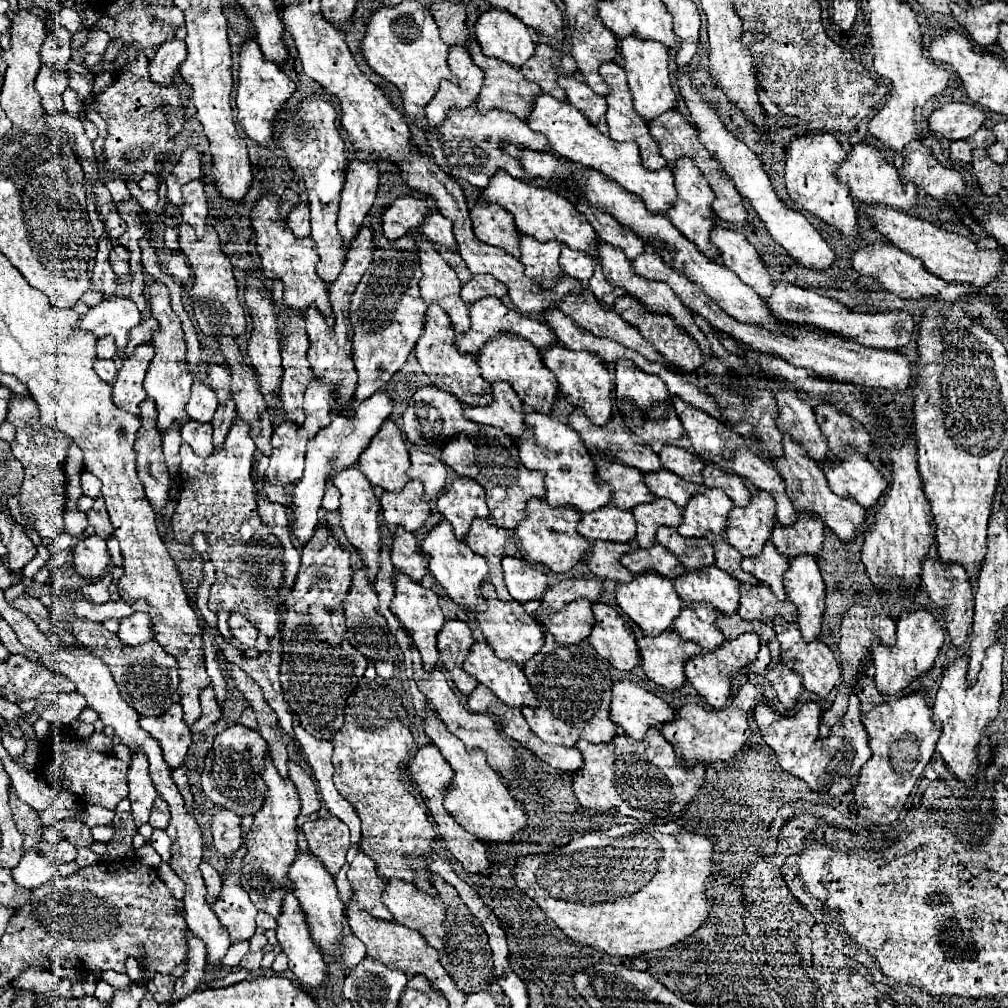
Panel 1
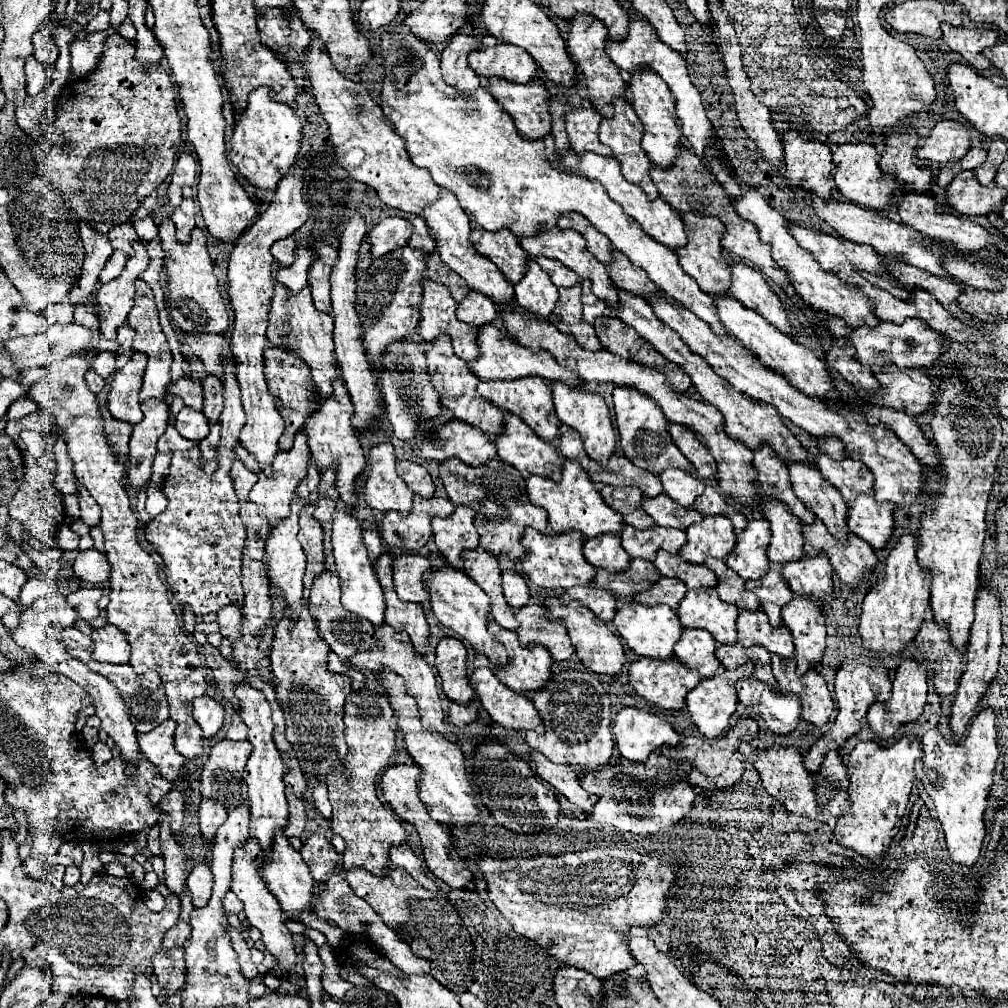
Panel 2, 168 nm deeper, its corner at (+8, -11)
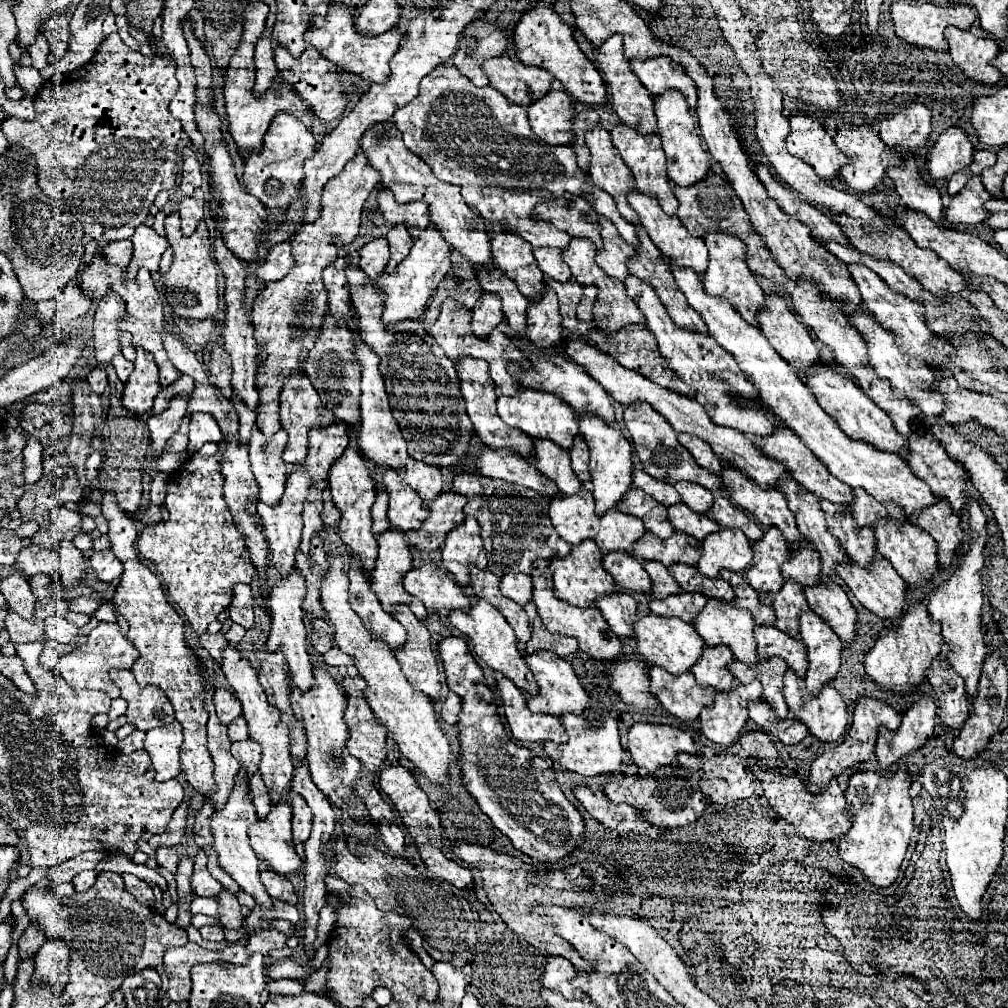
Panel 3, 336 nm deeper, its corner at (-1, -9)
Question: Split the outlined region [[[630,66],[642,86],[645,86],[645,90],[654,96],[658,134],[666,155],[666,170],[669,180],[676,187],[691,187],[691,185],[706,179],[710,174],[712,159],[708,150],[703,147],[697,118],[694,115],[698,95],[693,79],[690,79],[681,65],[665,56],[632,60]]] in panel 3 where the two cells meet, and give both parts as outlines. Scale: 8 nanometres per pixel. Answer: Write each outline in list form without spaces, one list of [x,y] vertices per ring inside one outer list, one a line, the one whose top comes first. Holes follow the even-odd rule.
[[[660,56],[632,60],[630,66],[651,96],[661,96],[668,90],[679,91],[687,100],[690,112],[695,113],[698,103],[695,83],[681,65],[674,63],[669,57]]]
[[[676,90],[664,91],[661,96],[654,96],[655,116],[658,123],[658,134],[662,140],[666,155],[666,170],[669,180],[676,187],[691,187],[706,179],[710,174],[711,156],[703,146],[697,118],[690,112],[685,97]]]

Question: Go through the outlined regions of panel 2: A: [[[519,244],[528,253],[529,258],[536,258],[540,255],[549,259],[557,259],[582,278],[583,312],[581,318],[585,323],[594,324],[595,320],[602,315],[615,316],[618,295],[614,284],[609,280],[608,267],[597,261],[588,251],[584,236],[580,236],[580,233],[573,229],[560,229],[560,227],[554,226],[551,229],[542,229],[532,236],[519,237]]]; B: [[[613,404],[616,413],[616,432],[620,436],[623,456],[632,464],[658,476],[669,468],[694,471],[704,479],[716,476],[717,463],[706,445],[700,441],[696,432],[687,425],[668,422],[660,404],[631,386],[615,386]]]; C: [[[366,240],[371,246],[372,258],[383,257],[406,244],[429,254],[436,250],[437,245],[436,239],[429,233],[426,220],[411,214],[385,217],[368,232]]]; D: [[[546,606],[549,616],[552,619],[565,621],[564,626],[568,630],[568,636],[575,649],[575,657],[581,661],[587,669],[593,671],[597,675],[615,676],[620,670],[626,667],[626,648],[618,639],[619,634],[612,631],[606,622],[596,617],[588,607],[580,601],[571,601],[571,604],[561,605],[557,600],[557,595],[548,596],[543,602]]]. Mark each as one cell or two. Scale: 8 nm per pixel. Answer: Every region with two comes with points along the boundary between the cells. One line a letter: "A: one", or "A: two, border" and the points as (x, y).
A: two, border (582, 280), (586, 278), (591, 283), (591, 290), (608, 306), (610, 314)
B: two, border (669, 422), (667, 424), (668, 434), (693, 470)
C: two, border (406, 215), (412, 226), (412, 232), (407, 239), (407, 243)
D: one

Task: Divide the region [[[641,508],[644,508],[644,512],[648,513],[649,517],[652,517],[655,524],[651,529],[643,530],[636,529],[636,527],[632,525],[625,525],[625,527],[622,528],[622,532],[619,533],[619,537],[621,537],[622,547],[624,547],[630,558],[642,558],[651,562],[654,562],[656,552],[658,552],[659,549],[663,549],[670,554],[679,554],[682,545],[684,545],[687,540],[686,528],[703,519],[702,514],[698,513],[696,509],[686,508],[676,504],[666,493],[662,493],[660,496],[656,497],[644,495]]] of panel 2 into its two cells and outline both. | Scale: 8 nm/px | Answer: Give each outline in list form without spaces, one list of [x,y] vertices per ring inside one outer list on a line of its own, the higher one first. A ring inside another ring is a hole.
[[[666,493],[656,497],[643,496],[641,508],[655,521],[655,525],[665,528],[686,530],[690,525],[702,521],[703,516],[696,509],[676,504]]]
[[[655,524],[651,529],[643,530],[625,525],[619,537],[621,537],[622,547],[630,558],[642,558],[651,562],[654,562],[659,549],[670,554],[679,554],[687,540],[685,530],[665,528]]]

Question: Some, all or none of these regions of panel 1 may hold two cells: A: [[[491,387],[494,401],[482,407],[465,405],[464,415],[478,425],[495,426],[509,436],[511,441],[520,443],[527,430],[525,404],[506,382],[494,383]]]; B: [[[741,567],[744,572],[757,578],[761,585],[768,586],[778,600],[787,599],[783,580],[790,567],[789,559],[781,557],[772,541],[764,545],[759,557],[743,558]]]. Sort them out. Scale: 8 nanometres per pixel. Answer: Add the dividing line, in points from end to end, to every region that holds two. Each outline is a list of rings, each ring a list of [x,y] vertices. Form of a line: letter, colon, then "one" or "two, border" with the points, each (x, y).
A: one
B: one

